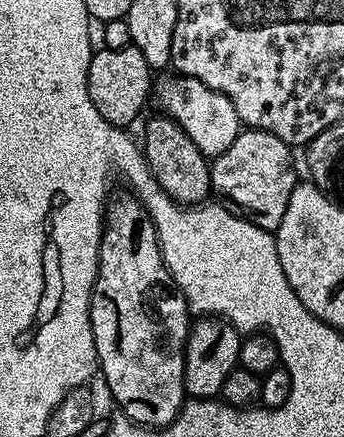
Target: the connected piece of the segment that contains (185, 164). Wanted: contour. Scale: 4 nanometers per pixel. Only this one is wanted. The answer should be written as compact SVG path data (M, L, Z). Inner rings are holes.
M158 113L155 119L147 121L144 154L151 175L160 185L160 189L164 189L174 202L197 205L211 198L208 156L196 149L196 141L192 141L192 137L188 137L188 133L184 133L184 129L180 129L174 119L168 119L165 114Z

